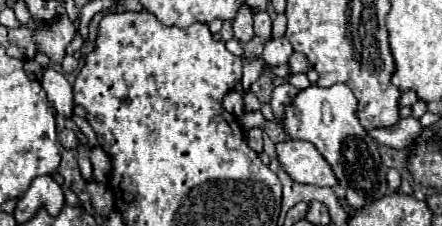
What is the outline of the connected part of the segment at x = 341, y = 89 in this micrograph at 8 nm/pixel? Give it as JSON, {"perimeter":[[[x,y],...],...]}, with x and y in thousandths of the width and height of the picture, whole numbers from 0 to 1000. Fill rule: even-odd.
{"perimeter":[[[760,372],[747,389],[701,381],[674,407],[665,460],[647,469],[643,575],[661,619],[697,619],[715,646],[715,664],[742,708],[765,814],[783,841],[783,903],[796,929],[819,929],[833,903],[869,876],[878,858],[873,752],[864,752],[860,681],[851,655],[851,619],[833,602],[833,584],[814,558],[805,522],[805,434],[796,398],[778,372]],[[801,628],[805,646],[792,646]]]}

